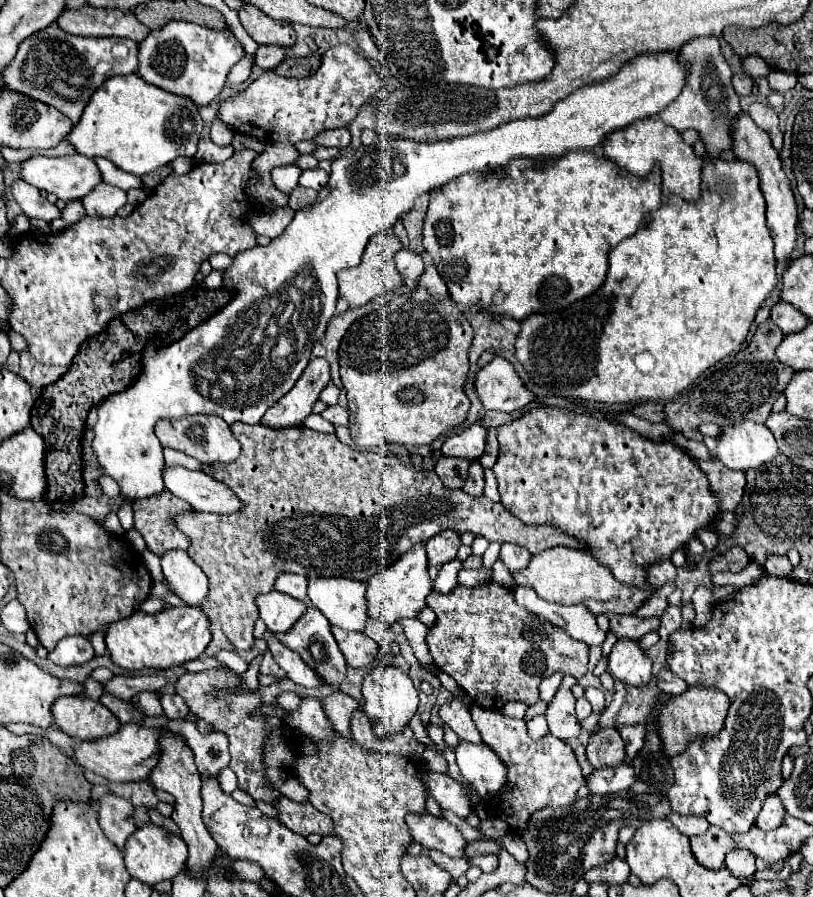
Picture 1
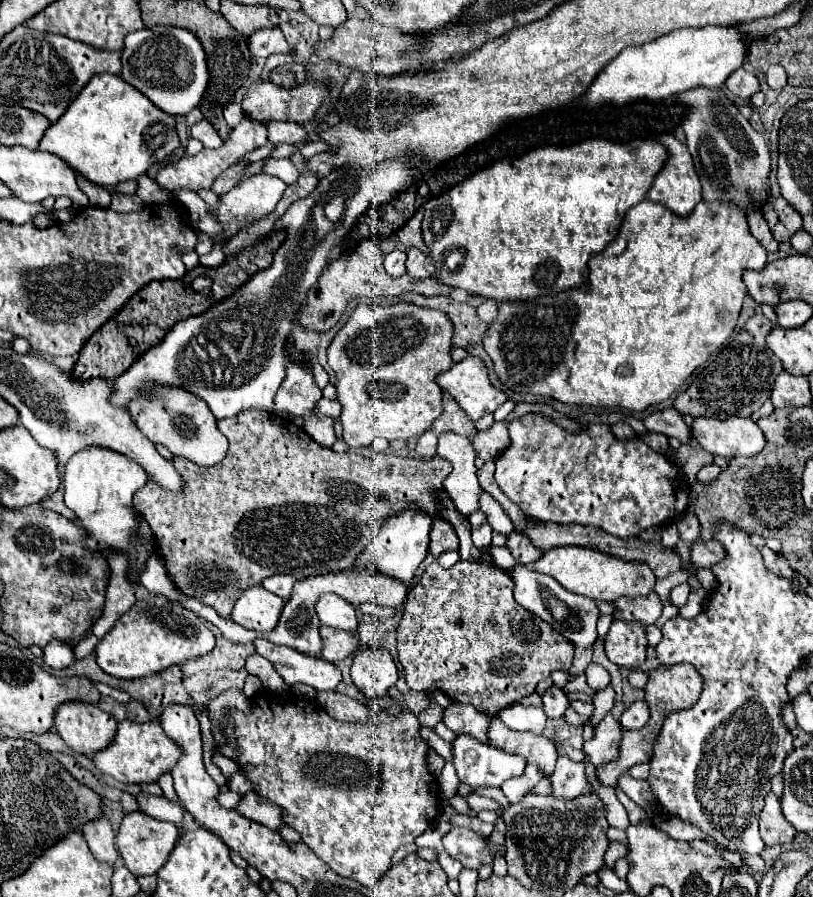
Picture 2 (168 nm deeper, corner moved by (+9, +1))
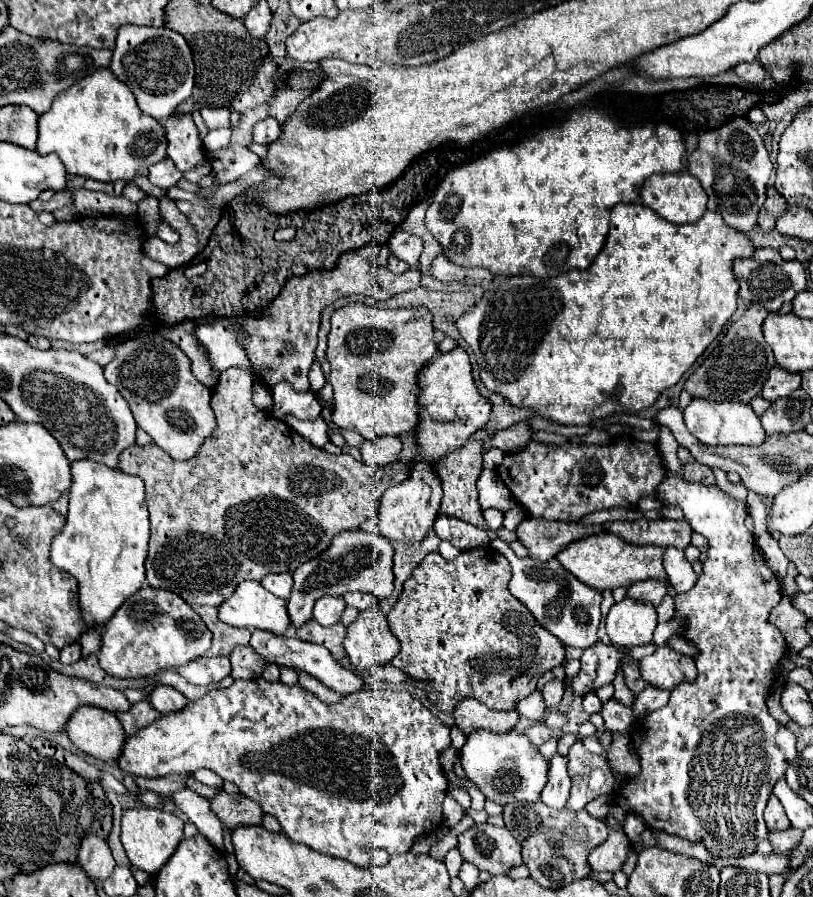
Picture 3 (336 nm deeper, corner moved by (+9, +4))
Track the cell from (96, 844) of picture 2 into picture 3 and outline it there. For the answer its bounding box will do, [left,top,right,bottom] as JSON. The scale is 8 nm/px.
[78,836,116,880]

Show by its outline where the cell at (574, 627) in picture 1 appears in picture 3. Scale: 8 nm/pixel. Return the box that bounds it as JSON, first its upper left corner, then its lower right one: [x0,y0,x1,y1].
[492,538,602,648]

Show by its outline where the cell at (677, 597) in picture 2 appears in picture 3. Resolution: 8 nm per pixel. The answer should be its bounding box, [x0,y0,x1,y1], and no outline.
[664,546,698,594]

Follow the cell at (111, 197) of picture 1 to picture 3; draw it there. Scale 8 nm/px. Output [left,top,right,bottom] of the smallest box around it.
[148,158,182,188]

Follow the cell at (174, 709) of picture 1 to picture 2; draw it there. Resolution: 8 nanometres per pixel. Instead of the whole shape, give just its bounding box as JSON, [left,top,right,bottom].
[212,751,239,778]

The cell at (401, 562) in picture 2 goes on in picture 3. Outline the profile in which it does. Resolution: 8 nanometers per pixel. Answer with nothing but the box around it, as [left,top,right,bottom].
[378,346,490,544]

